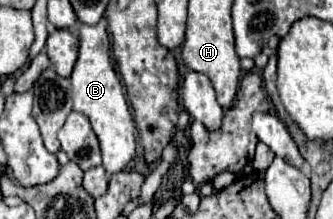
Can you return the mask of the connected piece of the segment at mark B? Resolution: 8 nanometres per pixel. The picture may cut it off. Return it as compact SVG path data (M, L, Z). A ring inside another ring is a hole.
M104 19L96 25L82 23L78 27L78 39L80 39L80 55L70 77L74 87L74 111L90 119L90 127L100 141L102 165L106 173L112 175L126 169L126 165L136 155L136 123L126 103L122 83L116 77L116 71L110 63L110 39L106 33Z

